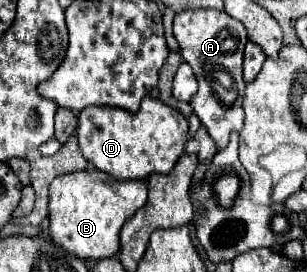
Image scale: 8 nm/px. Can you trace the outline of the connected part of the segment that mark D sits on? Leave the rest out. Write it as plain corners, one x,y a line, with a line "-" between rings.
145,97
145,101
141,101
141,109
137,113
129,113
129,111
117,109
117,107
83,109
79,113
77,139
79,139
79,149
81,149
83,157
89,163
93,163
95,169
111,175
117,181
127,181
127,179
145,179
151,173
169,173
173,169
175,161
185,151
187,129
189,129
189,123
177,109
161,103
159,99

